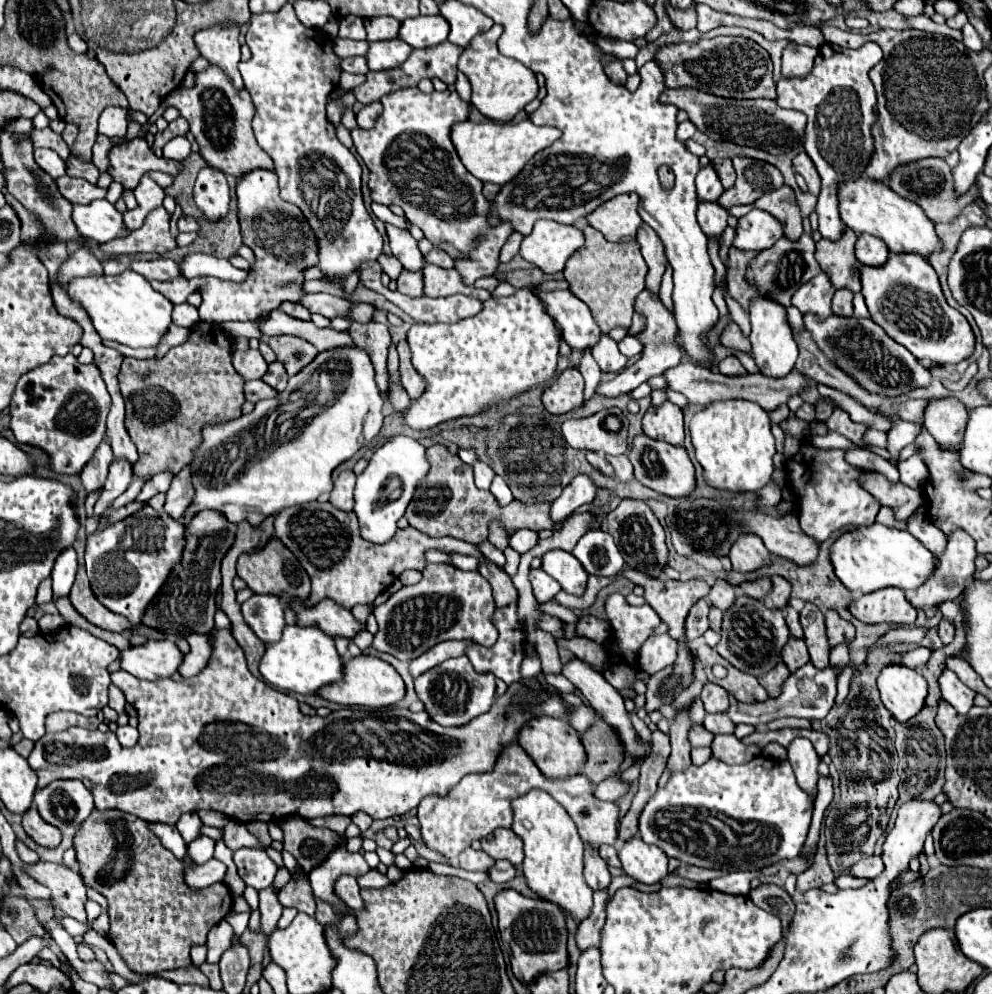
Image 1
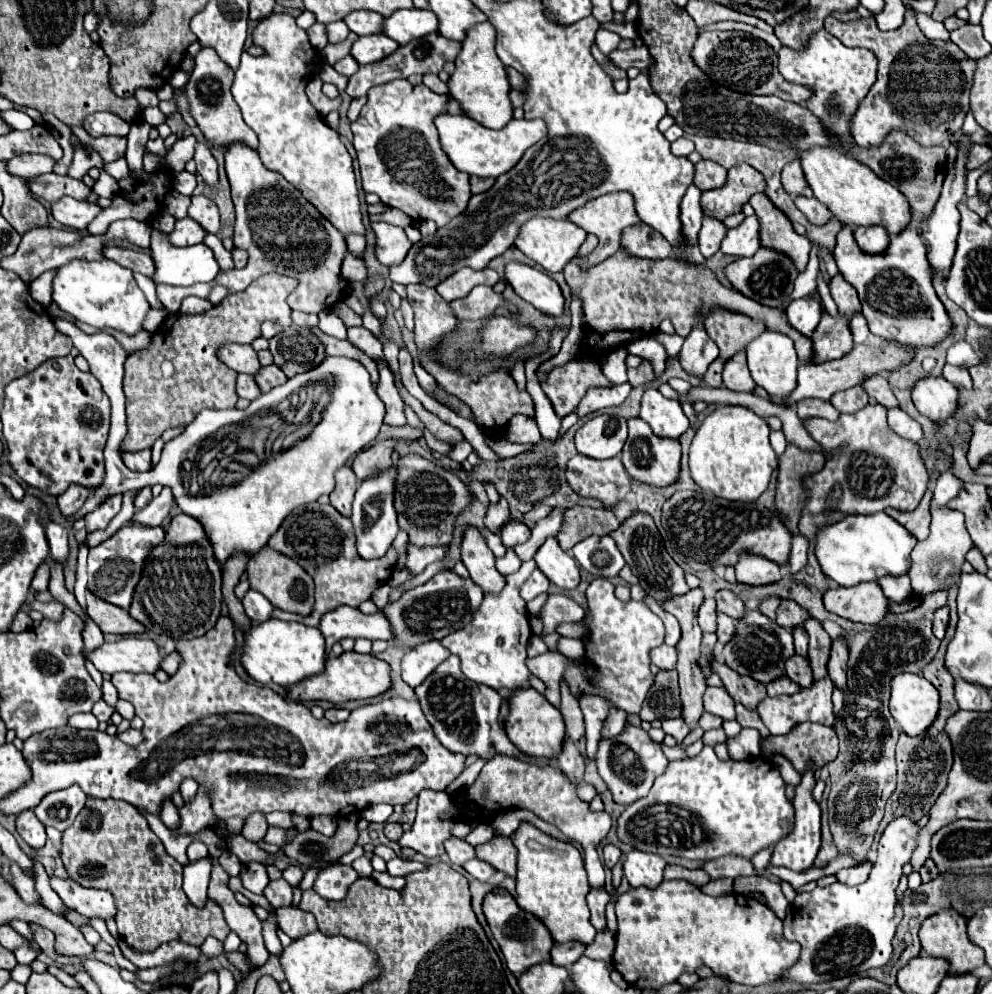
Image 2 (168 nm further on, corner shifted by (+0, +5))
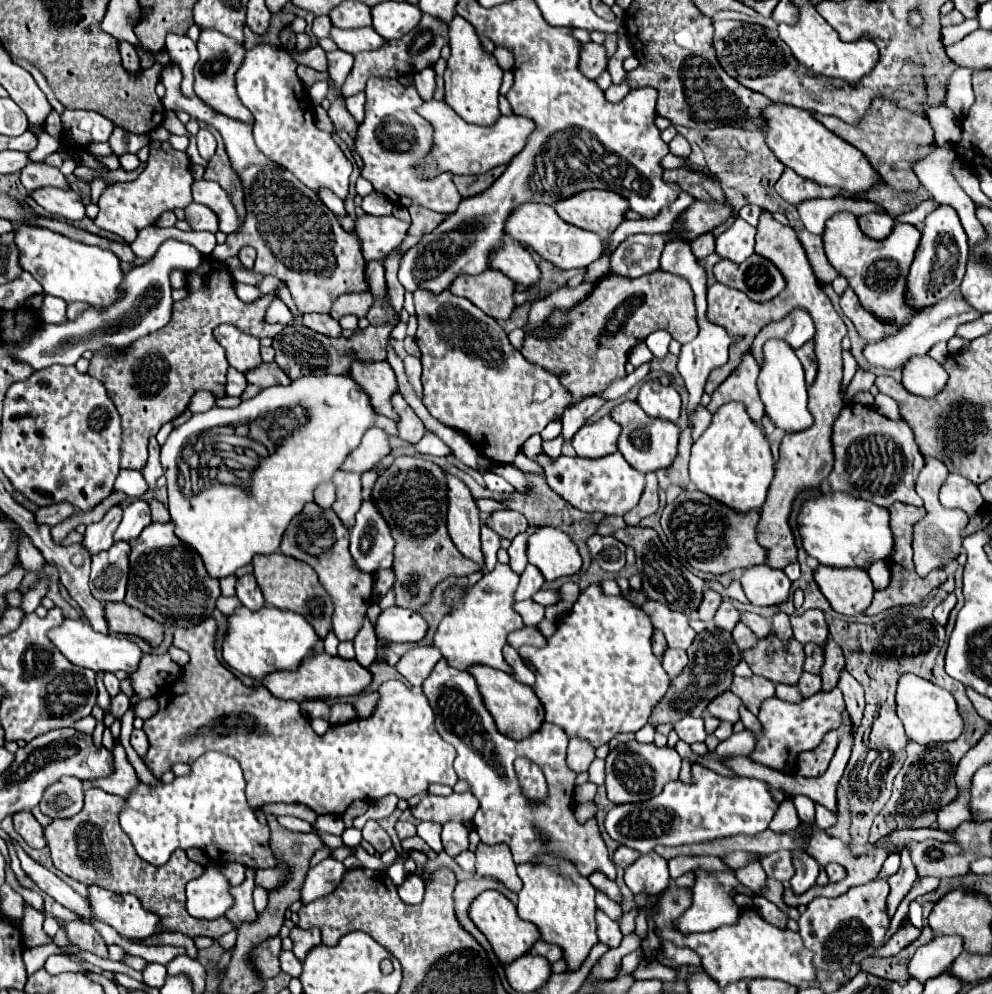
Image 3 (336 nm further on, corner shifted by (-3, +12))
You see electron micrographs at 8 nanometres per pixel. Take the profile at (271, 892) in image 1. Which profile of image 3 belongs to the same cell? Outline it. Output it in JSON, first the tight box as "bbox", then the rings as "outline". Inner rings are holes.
{"bbox":[279,949,301,977],"outline":[[[281,949],[279,961],[281,961],[281,969],[283,969],[285,973],[289,973],[291,977],[299,977],[299,973],[301,973],[301,961],[295,957],[293,951]]]}

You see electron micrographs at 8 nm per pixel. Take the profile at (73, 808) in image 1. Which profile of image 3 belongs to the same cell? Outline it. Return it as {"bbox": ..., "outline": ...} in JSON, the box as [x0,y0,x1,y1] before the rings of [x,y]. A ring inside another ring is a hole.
{"bbox":[39,777,83,819],"outline":[[[63,777],[45,791],[39,807],[51,819],[77,815],[83,809],[83,781],[77,777]]]}

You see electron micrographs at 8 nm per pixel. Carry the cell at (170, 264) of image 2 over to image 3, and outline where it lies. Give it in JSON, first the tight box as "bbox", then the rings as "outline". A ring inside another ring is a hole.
{"bbox":[11,239,207,371],"outline":[[[167,239],[161,243],[157,253],[147,263],[137,265],[133,271],[127,273],[127,297],[119,301],[119,305],[111,305],[111,309],[91,307],[77,321],[67,321],[63,325],[43,323],[35,331],[35,337],[31,337],[31,341],[17,345],[15,349],[11,349],[11,353],[15,353],[15,357],[19,357],[21,361],[27,361],[35,371],[39,371],[53,363],[75,365],[77,359],[83,355],[83,351],[95,351],[99,349],[99,345],[115,345],[117,349],[125,349],[135,339],[167,325],[167,321],[171,319],[171,305],[173,305],[171,283],[169,283],[171,273],[175,269],[189,273],[197,269],[205,257],[207,255],[203,255],[189,243]]]}

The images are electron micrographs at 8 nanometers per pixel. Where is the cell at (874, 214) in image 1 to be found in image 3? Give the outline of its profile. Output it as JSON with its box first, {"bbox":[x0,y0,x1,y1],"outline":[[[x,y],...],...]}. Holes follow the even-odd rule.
{"bbox":[767,103,881,195],"outline":[[[773,103],[767,109],[767,145],[785,167],[791,167],[797,175],[815,181],[817,185],[843,189],[855,195],[867,193],[879,185],[881,177],[869,163],[869,159],[859,153],[859,149],[855,149],[853,145],[825,129],[821,123],[817,123],[809,111],[783,103]]]}

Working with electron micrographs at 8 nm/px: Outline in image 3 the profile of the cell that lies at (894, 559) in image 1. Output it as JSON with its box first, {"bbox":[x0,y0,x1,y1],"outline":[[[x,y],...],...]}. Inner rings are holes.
{"bbox":[797,493,895,569],"outline":[[[835,493],[803,503],[797,523],[805,551],[827,567],[869,569],[871,563],[885,561],[895,551],[889,511],[871,501],[855,499],[849,493]]]}

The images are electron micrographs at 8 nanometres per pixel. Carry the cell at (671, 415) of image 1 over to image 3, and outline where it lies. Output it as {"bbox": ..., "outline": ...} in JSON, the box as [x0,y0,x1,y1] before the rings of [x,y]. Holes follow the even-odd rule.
{"bbox":[637,381,681,423],"outline":[[[645,381],[639,391],[637,403],[651,417],[673,421],[673,423],[679,421],[681,397],[671,385],[663,387],[659,381]]]}

